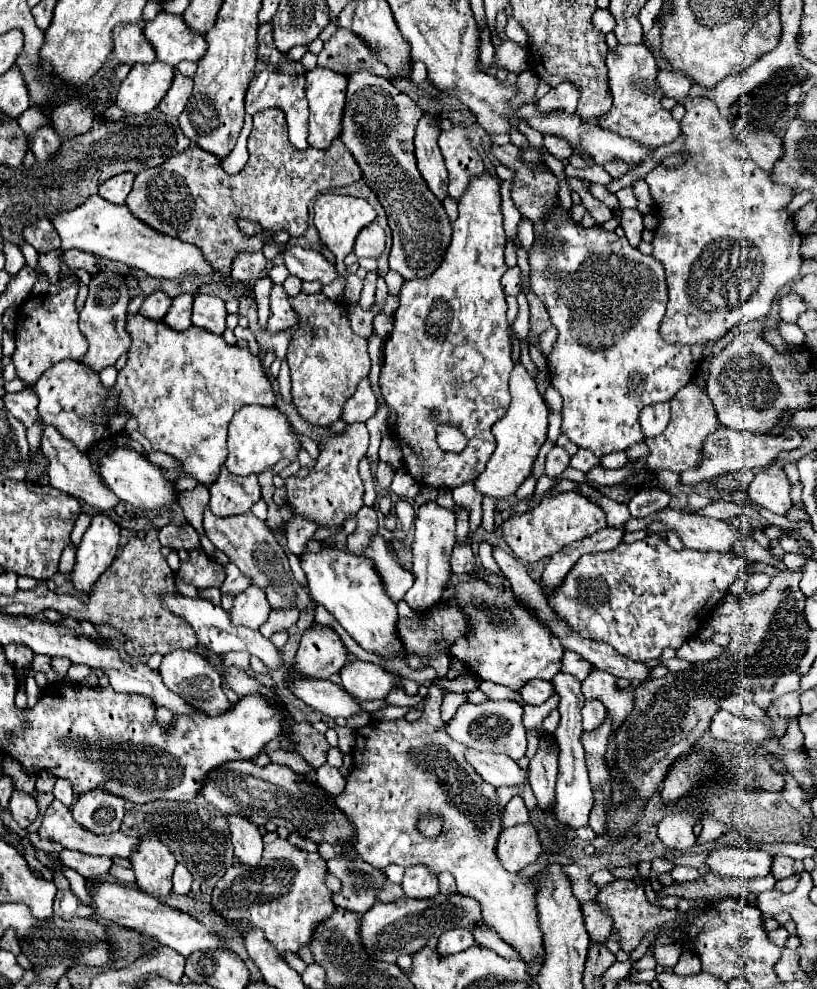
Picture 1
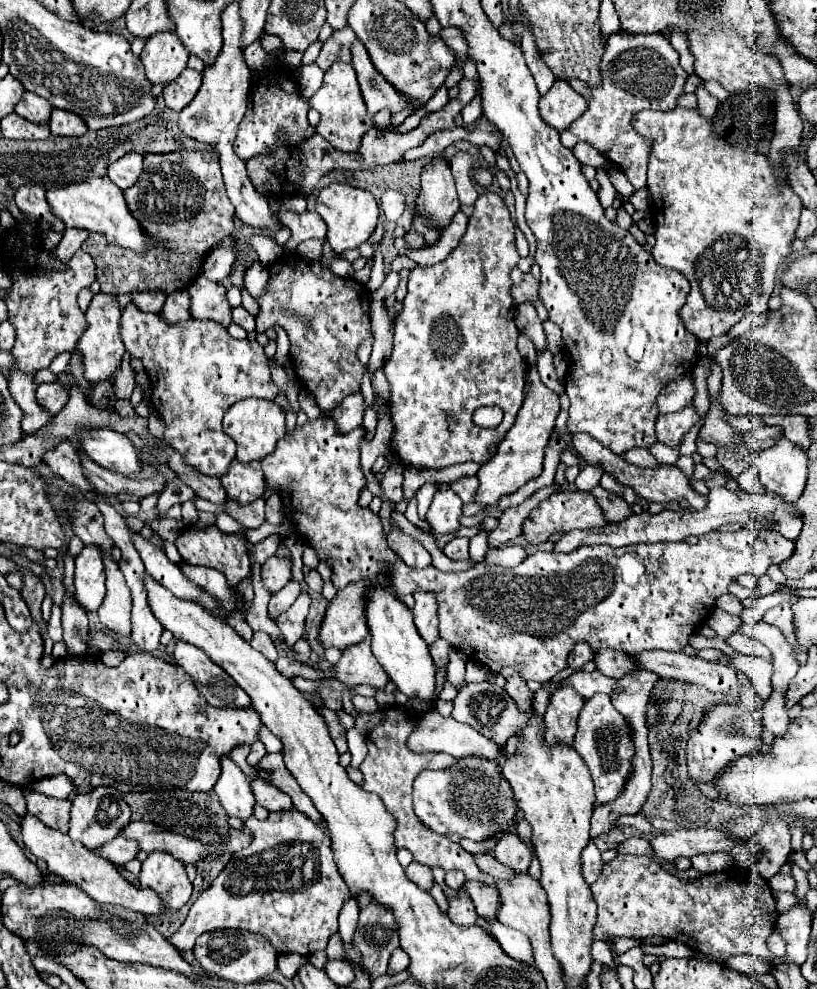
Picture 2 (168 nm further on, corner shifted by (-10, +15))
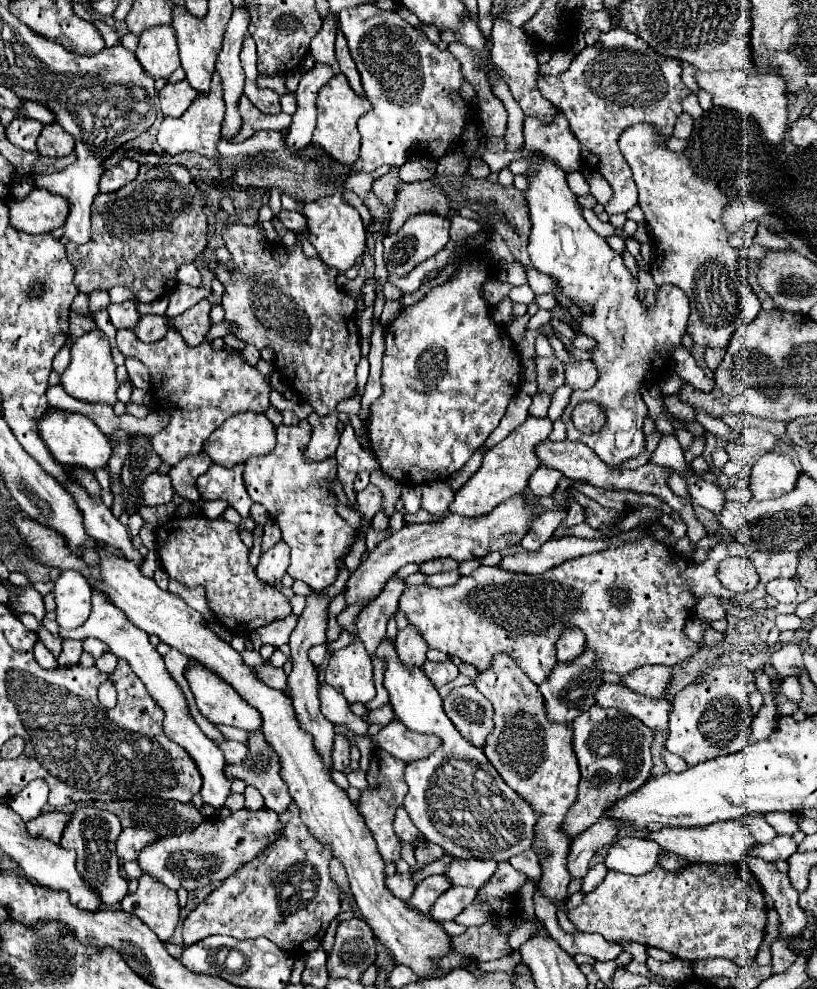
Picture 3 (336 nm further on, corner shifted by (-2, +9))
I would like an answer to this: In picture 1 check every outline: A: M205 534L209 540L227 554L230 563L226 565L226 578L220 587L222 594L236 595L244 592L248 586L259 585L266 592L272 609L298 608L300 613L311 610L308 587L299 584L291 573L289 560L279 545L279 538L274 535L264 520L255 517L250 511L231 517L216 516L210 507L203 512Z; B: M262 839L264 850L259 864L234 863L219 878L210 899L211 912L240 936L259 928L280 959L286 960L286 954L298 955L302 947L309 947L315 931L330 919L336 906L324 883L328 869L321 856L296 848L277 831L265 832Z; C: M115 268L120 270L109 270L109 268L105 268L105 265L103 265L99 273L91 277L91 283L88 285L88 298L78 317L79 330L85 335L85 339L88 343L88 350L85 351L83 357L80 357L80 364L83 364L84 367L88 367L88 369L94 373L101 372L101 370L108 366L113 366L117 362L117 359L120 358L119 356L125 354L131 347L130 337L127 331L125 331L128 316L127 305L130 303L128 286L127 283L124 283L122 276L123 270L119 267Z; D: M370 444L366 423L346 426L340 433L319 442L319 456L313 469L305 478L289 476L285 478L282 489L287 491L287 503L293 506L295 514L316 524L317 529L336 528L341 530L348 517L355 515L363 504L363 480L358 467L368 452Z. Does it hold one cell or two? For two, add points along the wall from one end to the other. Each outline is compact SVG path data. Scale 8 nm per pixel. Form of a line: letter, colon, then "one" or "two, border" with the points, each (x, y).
A: two, border (230, 562), (242, 572), (252, 582)
B: one
C: one
D: one

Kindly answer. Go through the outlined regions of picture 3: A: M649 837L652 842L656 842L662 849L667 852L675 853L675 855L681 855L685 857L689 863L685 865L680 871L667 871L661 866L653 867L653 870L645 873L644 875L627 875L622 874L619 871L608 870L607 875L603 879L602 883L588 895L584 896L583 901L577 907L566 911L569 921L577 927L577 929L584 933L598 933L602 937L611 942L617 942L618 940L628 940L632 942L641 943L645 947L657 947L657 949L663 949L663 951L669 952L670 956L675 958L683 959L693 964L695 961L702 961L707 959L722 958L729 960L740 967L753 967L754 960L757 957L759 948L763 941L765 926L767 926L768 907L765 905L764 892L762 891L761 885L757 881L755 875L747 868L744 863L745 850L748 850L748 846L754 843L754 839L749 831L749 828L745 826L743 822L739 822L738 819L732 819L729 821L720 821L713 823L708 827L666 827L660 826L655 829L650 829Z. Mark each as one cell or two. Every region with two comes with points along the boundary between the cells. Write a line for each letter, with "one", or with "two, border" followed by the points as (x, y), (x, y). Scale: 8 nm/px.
A: two, border (742, 861), (735, 863), (706, 861), (689, 863)

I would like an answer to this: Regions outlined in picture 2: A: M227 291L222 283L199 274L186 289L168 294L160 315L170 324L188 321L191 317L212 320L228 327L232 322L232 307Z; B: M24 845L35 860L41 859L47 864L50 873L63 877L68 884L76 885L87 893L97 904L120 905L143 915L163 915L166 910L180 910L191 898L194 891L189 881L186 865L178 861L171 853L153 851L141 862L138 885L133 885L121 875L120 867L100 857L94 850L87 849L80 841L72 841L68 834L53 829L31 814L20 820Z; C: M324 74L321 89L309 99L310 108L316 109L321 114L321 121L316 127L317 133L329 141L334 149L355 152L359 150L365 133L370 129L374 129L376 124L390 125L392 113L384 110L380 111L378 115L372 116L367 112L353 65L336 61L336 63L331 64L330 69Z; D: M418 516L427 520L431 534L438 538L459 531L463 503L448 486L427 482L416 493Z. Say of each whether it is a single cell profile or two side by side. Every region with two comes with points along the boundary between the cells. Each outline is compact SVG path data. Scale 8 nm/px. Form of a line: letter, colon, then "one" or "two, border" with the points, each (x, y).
A: two, border (186, 289), (189, 295), (189, 314), (191, 316)
B: two, border (139, 883), (141, 887), (151, 888), (160, 898), (162, 905), (166, 909)
C: one
D: two, border (440, 486), (431, 498), (426, 510), (426, 518)

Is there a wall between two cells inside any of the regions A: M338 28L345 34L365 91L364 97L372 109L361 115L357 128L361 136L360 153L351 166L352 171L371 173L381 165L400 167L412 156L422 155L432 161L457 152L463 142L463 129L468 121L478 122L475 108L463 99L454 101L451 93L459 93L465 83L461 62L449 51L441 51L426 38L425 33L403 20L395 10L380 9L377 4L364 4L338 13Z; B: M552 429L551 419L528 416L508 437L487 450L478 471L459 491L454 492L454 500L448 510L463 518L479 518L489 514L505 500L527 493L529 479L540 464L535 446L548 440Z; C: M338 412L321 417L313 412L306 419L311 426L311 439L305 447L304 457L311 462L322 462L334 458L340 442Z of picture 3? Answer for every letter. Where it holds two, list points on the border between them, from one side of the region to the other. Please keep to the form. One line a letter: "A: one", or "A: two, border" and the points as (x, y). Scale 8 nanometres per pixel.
A: one
B: one
C: one

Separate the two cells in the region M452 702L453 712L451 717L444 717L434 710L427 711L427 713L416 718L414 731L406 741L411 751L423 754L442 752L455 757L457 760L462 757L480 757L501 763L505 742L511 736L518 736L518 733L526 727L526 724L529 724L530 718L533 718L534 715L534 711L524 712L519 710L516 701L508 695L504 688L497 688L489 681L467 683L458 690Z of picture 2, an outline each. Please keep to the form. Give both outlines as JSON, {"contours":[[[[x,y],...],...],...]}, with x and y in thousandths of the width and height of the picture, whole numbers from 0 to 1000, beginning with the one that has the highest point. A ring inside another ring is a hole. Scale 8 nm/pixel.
{"contours":[[[[599,689],[572,691],[561,698],[557,706],[553,707],[554,720],[552,725],[561,731],[572,732],[584,738],[592,745],[606,749],[610,753],[618,754],[618,750],[625,744],[634,744],[634,741],[647,732],[652,726],[654,719],[641,720],[635,718],[632,709],[617,696],[608,696]]],[[[523,719],[509,726],[508,736],[497,749],[501,757],[508,761],[541,760],[557,765],[588,765],[599,769],[613,771],[617,754],[610,753],[597,745],[592,745],[584,738],[572,732],[561,731],[554,725],[543,725],[535,719]]]]}

